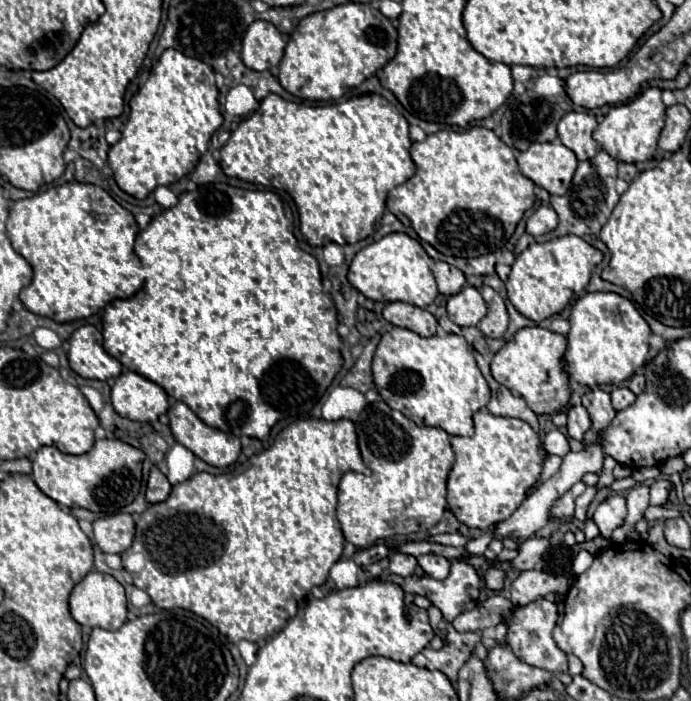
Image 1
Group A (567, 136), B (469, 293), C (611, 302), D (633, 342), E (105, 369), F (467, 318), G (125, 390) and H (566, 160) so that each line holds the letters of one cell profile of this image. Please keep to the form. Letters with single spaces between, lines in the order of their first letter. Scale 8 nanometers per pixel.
A
B F
C D
E
G
H

